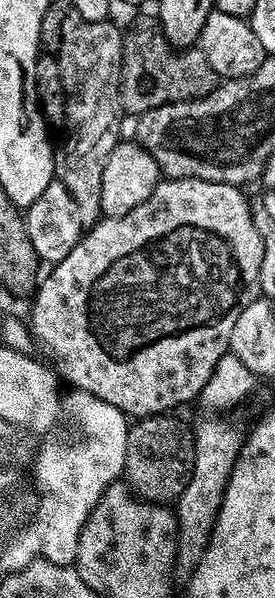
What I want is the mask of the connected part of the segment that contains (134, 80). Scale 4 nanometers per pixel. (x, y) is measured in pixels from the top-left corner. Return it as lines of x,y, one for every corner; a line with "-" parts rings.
156,17
137,18
124,31
121,40
121,108
126,115
140,116
148,110
172,102
190,102
193,98
206,98
219,85
217,73
197,48
178,48
167,40

